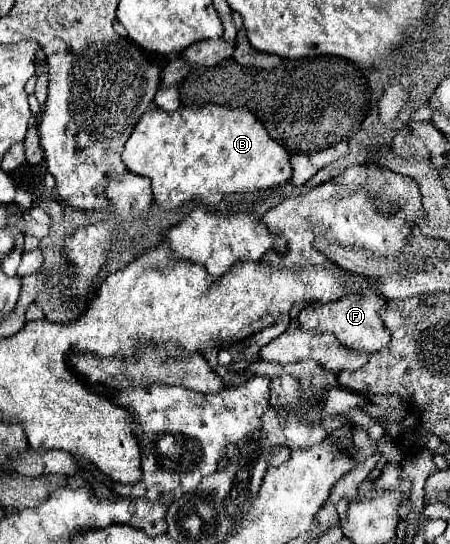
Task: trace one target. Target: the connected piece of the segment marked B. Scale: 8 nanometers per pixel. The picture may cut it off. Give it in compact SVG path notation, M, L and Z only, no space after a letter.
M225 105L181 107L173 113L161 109L149 109L139 119L131 137L123 149L123 161L131 173L149 177L153 183L153 199L161 209L175 209L185 201L201 199L211 207L231 201L245 201L233 197L249 197L255 201L265 191L275 189L291 179L289 153L269 137L261 121L247 109L229 109Z

